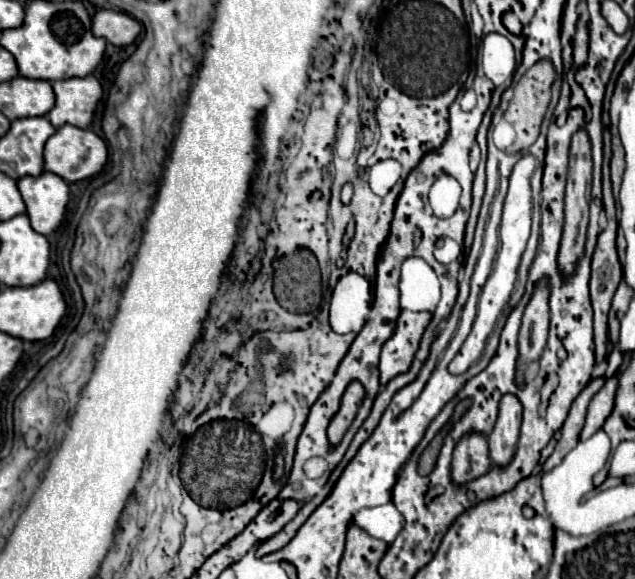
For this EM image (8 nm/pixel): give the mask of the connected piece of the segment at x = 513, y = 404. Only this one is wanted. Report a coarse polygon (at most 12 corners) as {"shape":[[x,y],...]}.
{"shape":[[505,394],[489,434],[493,466],[511,464],[521,426],[521,404]]}

